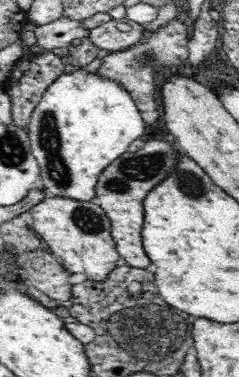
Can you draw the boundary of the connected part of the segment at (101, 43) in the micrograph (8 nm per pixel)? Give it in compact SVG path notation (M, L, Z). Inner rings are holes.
M111 19L89 31L89 38L95 46L105 51L116 51L134 45L143 35L143 25L131 20Z

